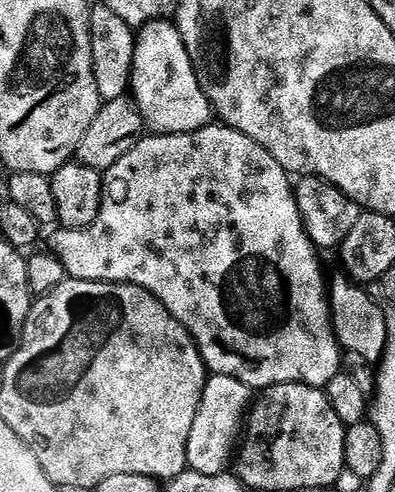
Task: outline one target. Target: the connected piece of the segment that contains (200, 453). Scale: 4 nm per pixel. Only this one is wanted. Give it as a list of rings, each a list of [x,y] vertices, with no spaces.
[[[212,374],[204,386],[204,395],[198,408],[198,416],[194,416],[194,428],[190,428],[190,444],[188,445],[188,469],[202,472],[202,476],[218,476],[225,473],[233,465],[234,451],[246,422],[246,415],[253,401],[253,391],[242,380],[234,380],[234,376]]]

